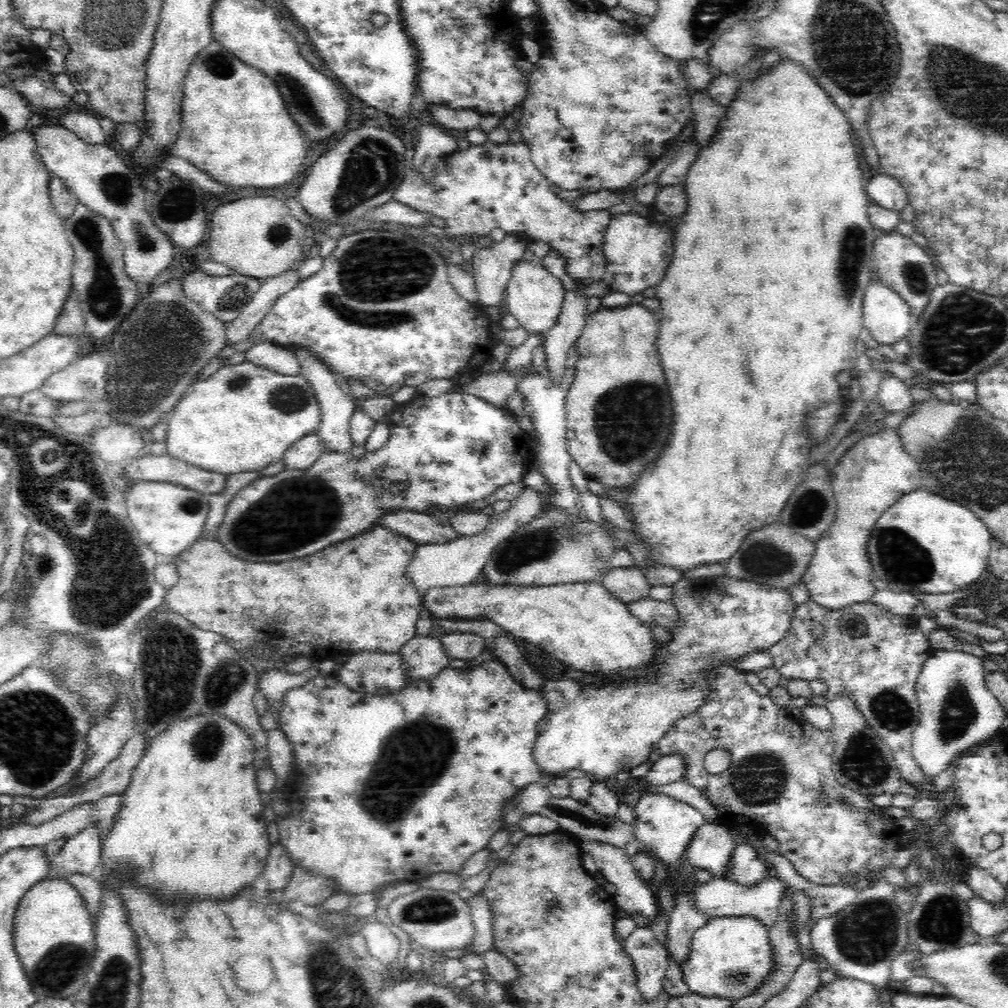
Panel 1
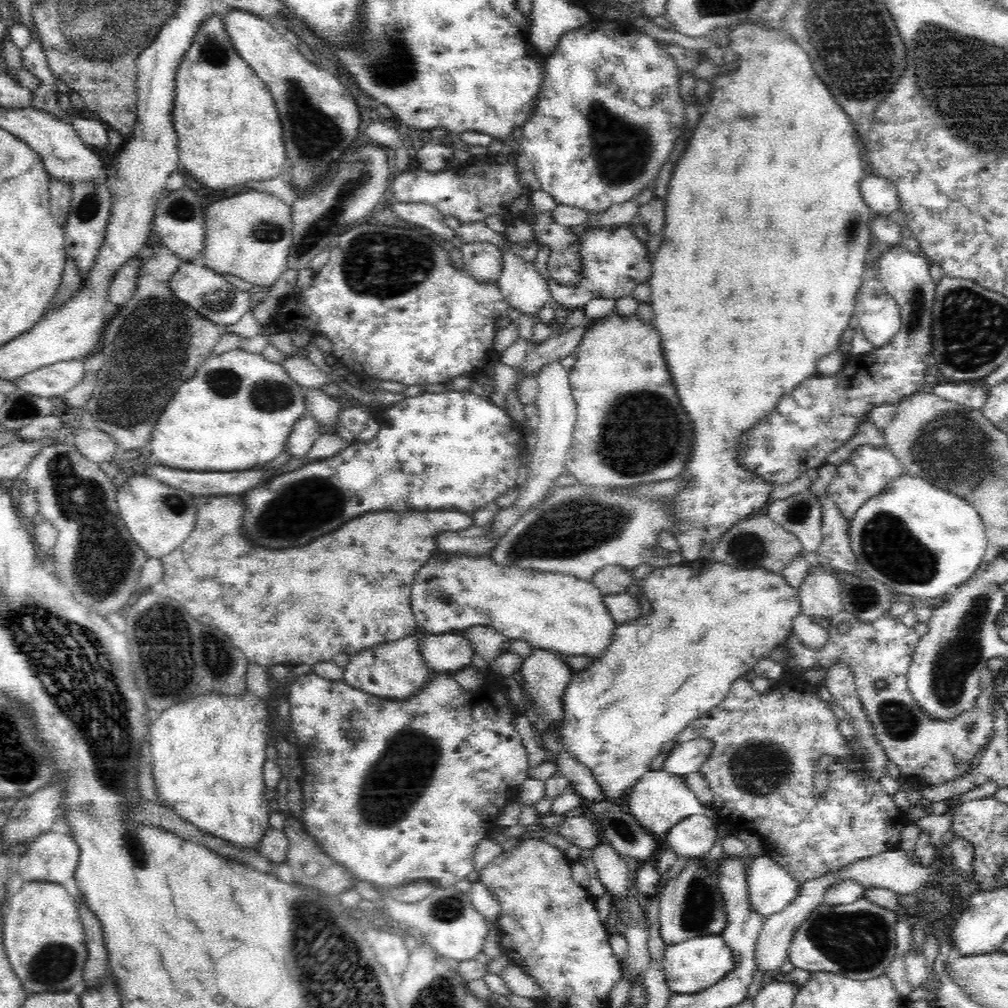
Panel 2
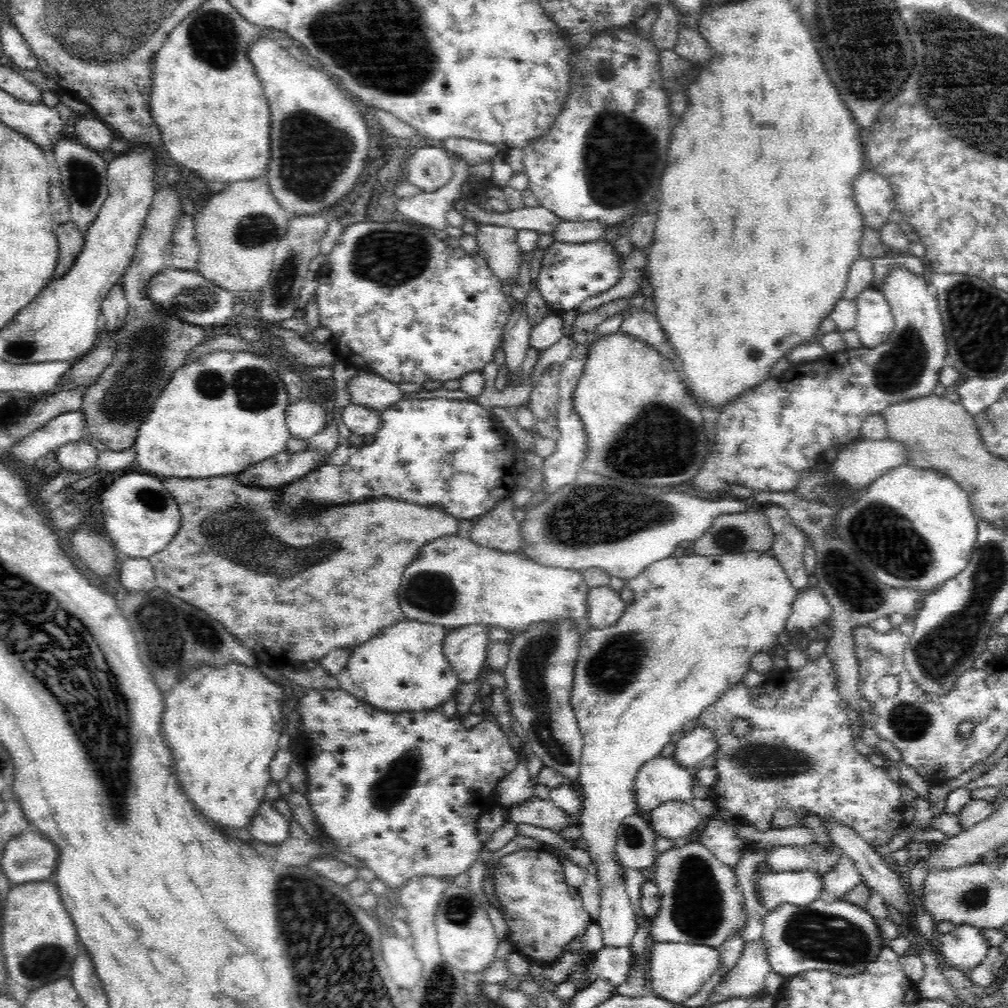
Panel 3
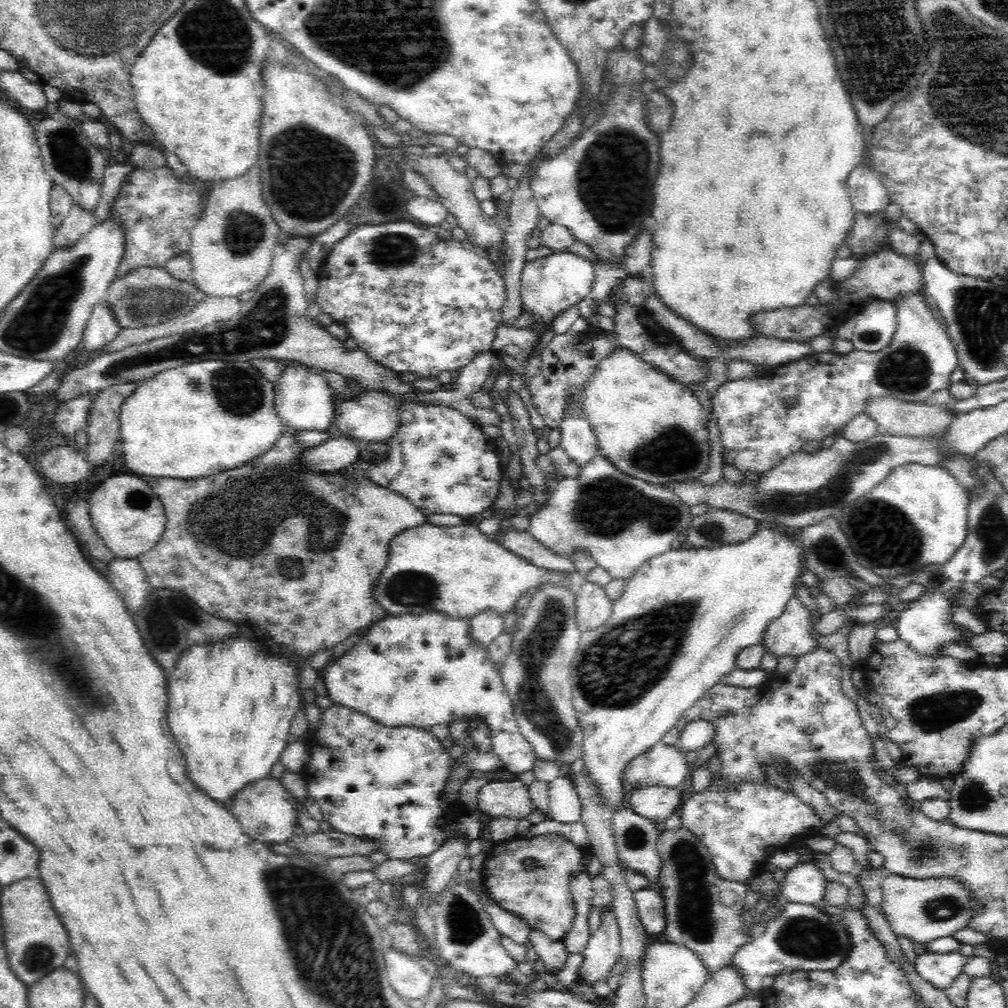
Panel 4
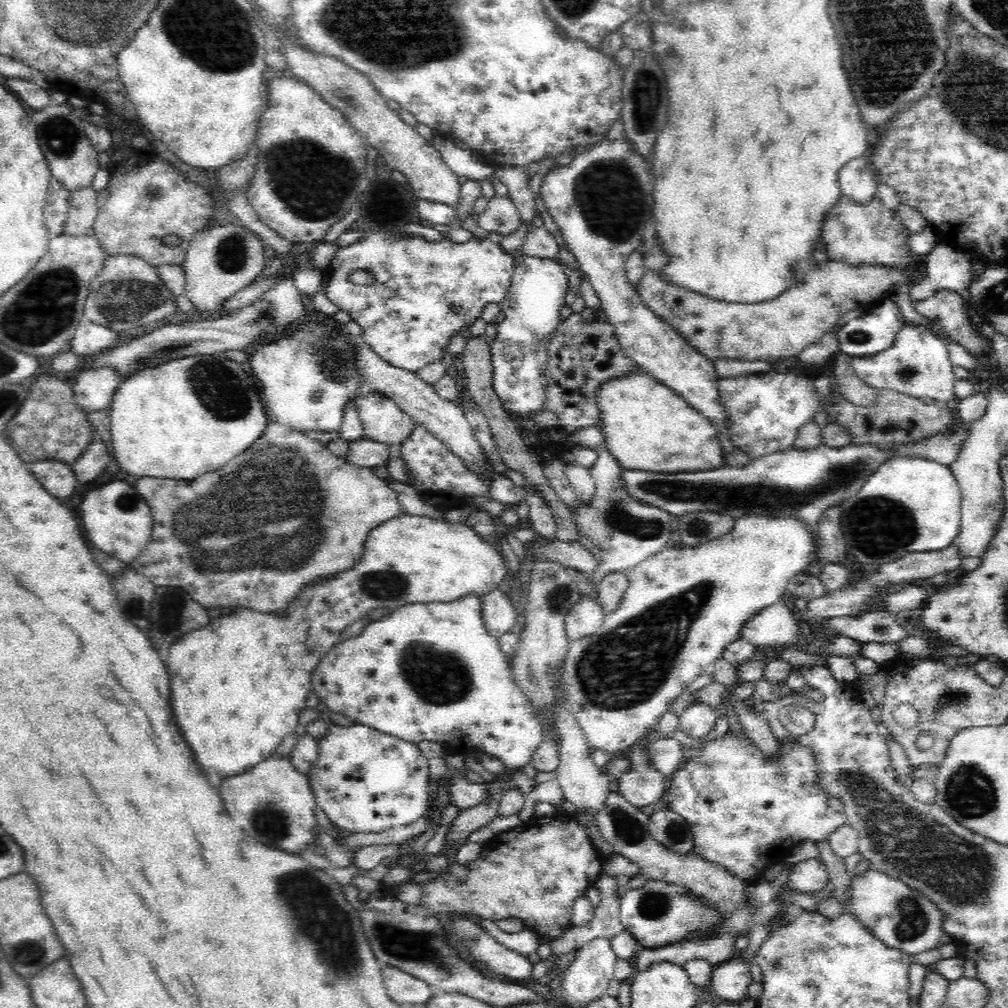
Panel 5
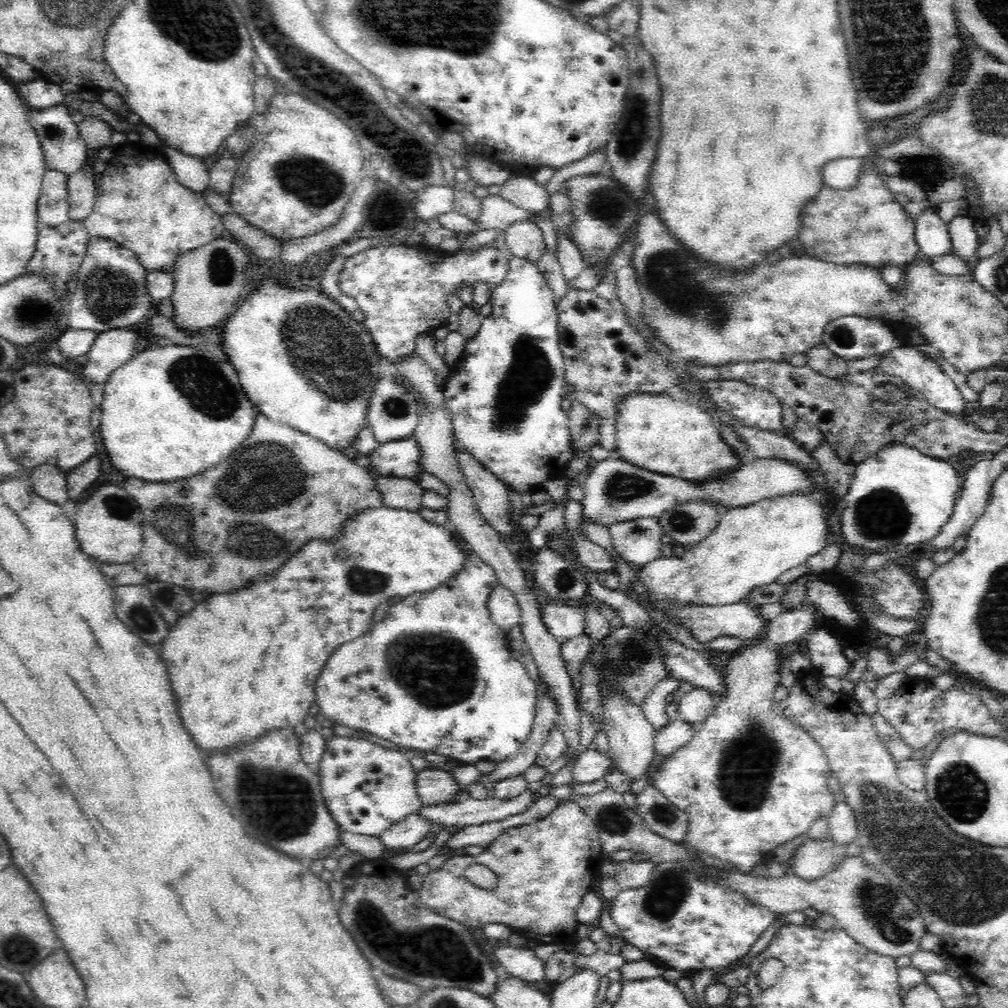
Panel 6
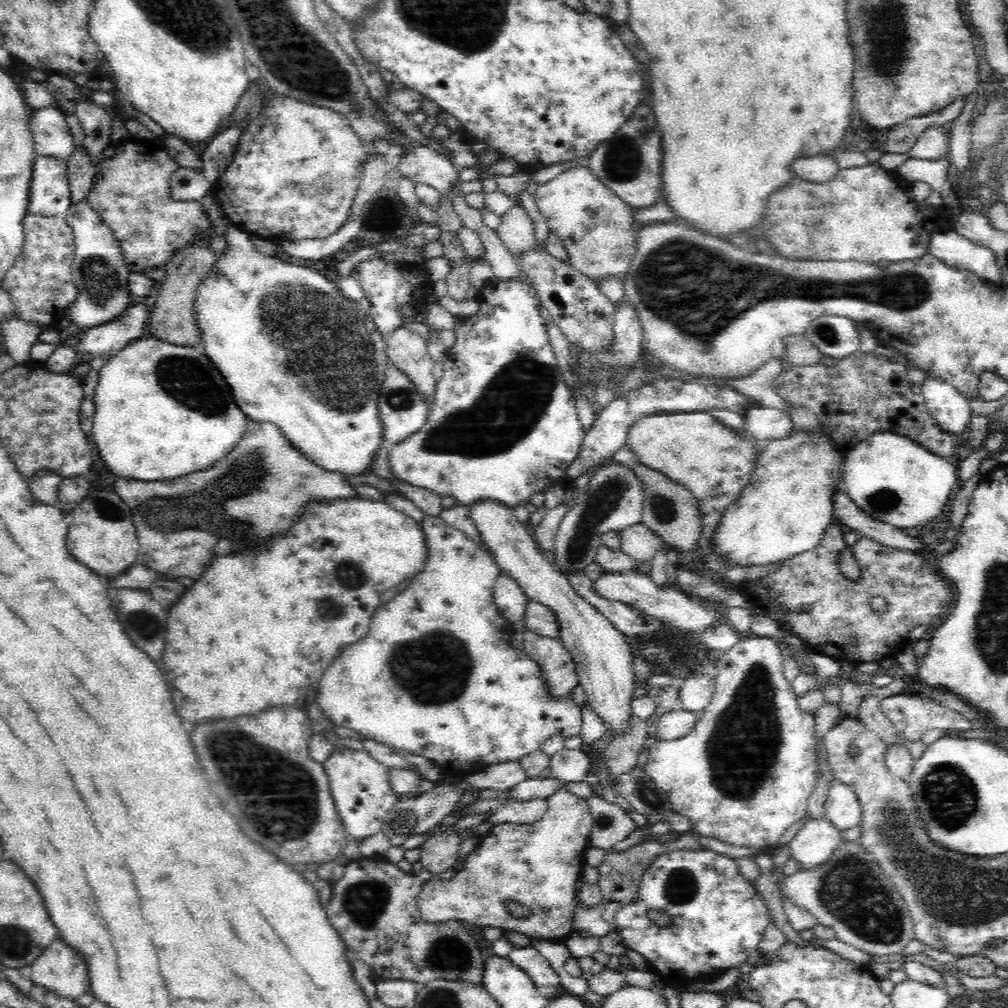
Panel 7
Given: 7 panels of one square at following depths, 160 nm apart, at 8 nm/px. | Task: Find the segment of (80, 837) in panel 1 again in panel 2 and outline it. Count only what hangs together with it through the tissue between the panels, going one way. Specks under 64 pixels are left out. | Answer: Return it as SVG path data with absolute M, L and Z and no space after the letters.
M51 829L34 839L29 844L29 849L18 858L20 862L16 868L17 876L25 882L46 881L62 885L76 876L76 866L80 862L80 845L70 832L62 834Z

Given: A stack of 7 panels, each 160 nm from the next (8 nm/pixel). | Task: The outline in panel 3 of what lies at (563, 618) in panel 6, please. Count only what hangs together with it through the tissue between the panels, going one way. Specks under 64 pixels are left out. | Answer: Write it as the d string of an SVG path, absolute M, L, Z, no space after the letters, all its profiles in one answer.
M611 587L589 588L587 625L592 629L612 626L620 620L626 606L620 592L614 591Z

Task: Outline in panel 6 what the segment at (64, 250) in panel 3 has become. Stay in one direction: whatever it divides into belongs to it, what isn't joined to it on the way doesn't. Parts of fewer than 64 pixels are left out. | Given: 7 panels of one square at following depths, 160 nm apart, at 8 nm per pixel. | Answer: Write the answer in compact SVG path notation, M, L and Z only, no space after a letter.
M88 164L86 170L68 174L69 219L77 222L86 221L95 205L97 175L94 164Z

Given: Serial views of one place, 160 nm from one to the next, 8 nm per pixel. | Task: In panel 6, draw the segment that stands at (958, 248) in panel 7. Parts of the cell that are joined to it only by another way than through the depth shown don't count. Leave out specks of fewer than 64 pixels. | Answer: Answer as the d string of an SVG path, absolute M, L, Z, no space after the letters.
M932 203L919 215L915 219L915 239L920 252L929 258L952 253L948 223L939 218L937 204Z

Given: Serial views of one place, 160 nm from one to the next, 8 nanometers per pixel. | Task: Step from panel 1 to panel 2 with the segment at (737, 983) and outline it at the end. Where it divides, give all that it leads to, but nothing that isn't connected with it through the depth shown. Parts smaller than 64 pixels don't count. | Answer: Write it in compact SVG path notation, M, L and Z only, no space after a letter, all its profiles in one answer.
M708 934L679 944L667 945L664 953L663 968L671 994L694 994L719 984L736 967L737 960L730 946L724 941L723 934Z

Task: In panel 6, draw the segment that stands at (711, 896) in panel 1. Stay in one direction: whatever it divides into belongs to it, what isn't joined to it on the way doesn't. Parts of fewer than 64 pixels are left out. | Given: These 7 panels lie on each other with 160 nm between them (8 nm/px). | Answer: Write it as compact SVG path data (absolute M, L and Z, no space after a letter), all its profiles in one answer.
M808 838L793 856L792 873L804 880L816 880L834 868L837 855L844 855L846 847L828 838Z

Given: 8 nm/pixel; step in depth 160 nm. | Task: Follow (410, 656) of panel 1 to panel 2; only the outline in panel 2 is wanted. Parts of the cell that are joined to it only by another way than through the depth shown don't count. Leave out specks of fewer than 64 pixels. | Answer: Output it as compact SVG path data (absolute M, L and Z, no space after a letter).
M424 631L419 634L419 649L425 665L436 673L455 673L472 665L476 653L465 636L453 632L434 634Z

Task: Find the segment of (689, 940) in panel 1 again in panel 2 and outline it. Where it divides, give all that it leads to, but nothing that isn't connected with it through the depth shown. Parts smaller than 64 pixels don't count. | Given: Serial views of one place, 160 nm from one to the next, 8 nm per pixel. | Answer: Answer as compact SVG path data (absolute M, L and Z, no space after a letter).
M704 859L692 860L675 878L668 878L660 903L660 933L666 945L724 932L727 915L714 868L716 864L707 864Z

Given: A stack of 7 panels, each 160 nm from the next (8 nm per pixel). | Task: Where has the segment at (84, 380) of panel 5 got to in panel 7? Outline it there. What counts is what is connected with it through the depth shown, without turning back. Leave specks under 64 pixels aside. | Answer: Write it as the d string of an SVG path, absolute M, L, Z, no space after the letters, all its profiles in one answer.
M134 299L130 308L112 322L88 329L78 340L77 348L94 358L102 356L109 360L128 344L144 337L150 314L143 299Z

